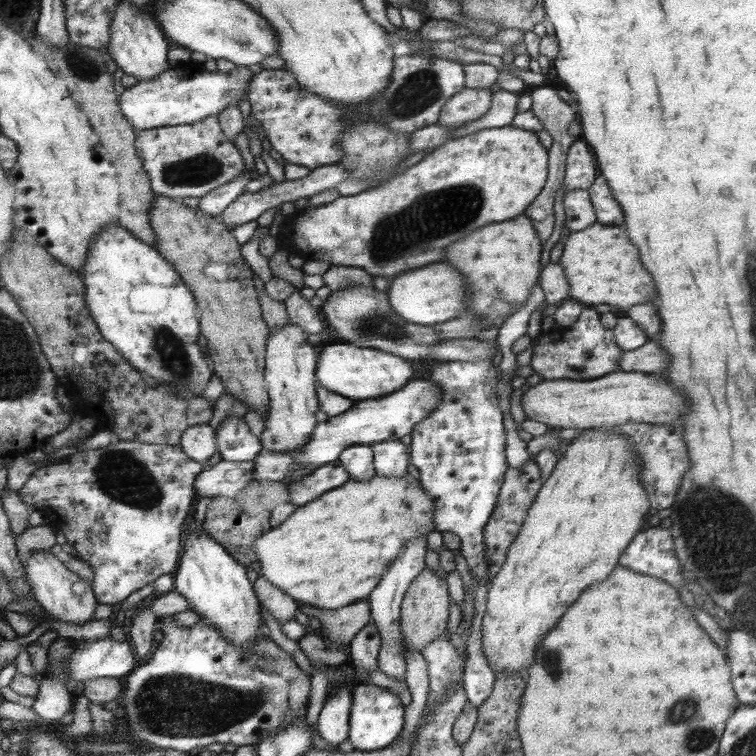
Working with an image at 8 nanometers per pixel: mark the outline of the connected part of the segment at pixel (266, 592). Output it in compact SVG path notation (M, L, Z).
M258 576L253 585L255 596L262 602L263 608L267 608L267 612L280 622L291 621L295 616L295 612L299 610L298 603L287 594L283 594L281 590L277 590L275 586L271 586L263 577Z

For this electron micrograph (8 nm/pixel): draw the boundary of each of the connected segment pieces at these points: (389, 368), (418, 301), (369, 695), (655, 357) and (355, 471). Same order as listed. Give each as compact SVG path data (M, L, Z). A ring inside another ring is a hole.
M324 343L319 353L319 367L315 369L317 386L325 386L352 401L377 399L398 391L405 383L413 380L412 362L388 352L372 348L351 346L347 343Z
M429 264L404 270L388 281L389 289L385 293L389 307L409 324L433 326L445 323L460 315L469 301L469 294L463 292L463 276L457 276L447 264Z
M362 680L353 686L348 718L348 740L353 750L371 752L389 746L399 736L403 722L404 706L397 695Z
M649 338L642 347L623 351L619 355L619 371L661 374L669 365L669 356L657 341L657 338Z
M357 444L343 448L338 462L347 470L350 480L365 482L375 475L371 445Z

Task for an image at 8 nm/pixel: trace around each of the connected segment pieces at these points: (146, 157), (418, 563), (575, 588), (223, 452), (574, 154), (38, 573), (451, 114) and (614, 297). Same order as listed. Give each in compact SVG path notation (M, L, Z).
M218 115L207 116L197 123L181 124L141 130L137 132L134 147L142 168L150 178L150 188L155 194L180 200L199 198L214 188L235 180L245 169L241 155L231 140L223 135Z
M416 536L416 538L407 542L400 554L397 555L397 558L395 558L395 561L391 563L391 566L386 571L385 575L381 580L379 580L378 585L370 592L368 599L370 621L375 626L380 638L377 667L379 667L379 671L398 681L405 682L404 672L406 668L406 664L402 656L402 638L400 637L399 632L400 604L403 600L405 591L411 583L411 580L413 580L419 572L424 570L425 562L423 562L423 558L427 550L427 542L424 536Z
M587 428L579 431L555 462L550 476L538 489L534 502L527 510L522 529L506 553L506 560L498 574L486 584L485 611L481 618L481 653L489 668L501 674L524 672L533 664L533 654L543 636L563 616L563 612L577 600L579 592L593 582L601 582L609 576L623 548L643 524L643 516L649 508L645 488L639 488L635 450L627 446L627 436L613 428Z
M227 416L214 430L214 436L221 460L233 462L254 460L262 450L261 442L250 433L243 417Z
M575 140L567 148L565 154L565 173L561 189L563 194L575 189L587 190L596 179L597 162L589 145L581 140Z
M47 550L35 551L27 556L24 563L26 572L28 573L28 584L30 584L31 595L37 604L43 608L48 618L53 618L57 622L65 622L65 624L83 624L93 620L95 606L98 601L94 596L93 587L90 584L83 586L83 592L73 592L71 586L75 582L79 582L81 578L71 572L62 561L57 560Z
M464 86L458 95L446 101L437 123L449 128L470 123L489 110L492 96L489 89L470 89Z
M593 223L574 233L569 232L565 240L563 254L555 253L555 260L563 268L565 280L569 284L567 299L583 302L585 306L607 304L626 311L636 304L651 304L655 296L655 286L651 276L641 268L639 254L633 244L629 244L623 226L607 226Z

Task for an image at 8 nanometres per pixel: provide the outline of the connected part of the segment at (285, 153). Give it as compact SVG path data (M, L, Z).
M284 69L262 70L251 78L246 88L251 115L259 121L270 148L276 150L285 164L299 165L309 171L324 165L333 165L341 159L337 148L339 130L349 126L353 120L349 114L332 101L304 92L299 82Z

